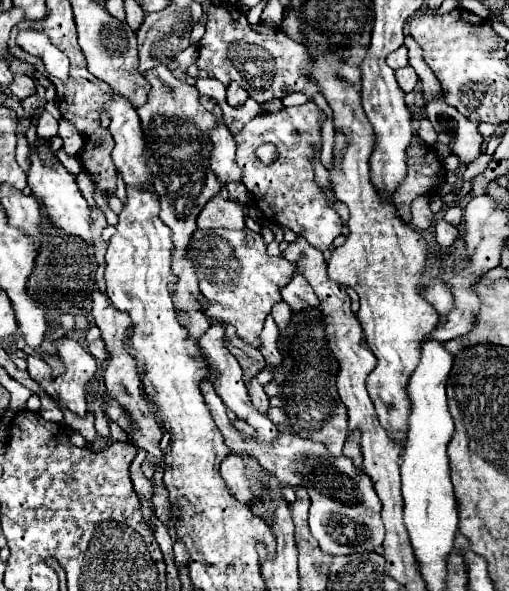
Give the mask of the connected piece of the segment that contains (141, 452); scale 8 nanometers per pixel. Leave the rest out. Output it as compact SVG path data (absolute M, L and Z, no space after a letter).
M138 449L136 457L134 457L132 465L130 465L130 477L132 477L134 489L136 489L136 493L138 494L141 503L141 511L144 520L150 525L152 531L154 531L154 525L152 525L152 522L150 521L152 515L151 509L153 507L152 502L150 501L150 497L152 497L152 483L144 477L144 473L142 473L142 469L140 469L140 465L142 465L142 461L144 461L146 456L147 453L144 449Z

